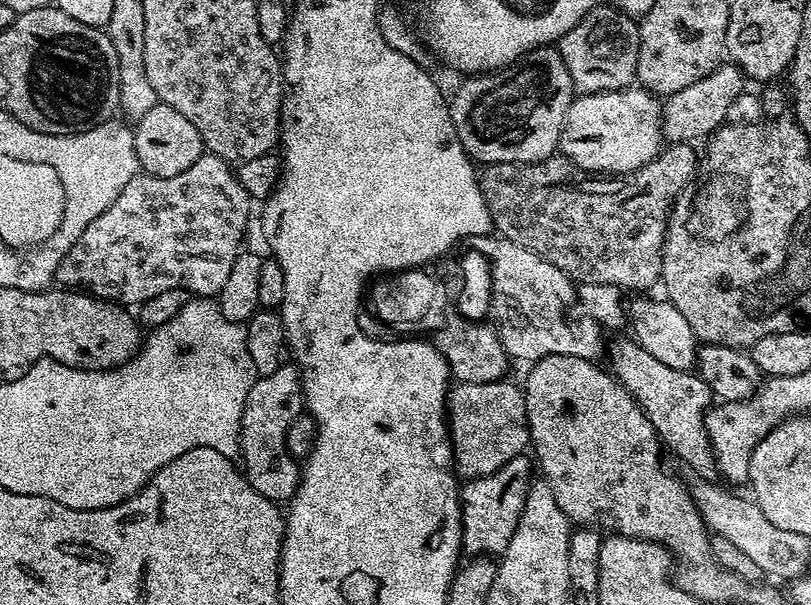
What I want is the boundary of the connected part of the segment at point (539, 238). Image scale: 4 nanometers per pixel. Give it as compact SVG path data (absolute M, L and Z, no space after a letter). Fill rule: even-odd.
M688 142L669 143L638 170L611 178L590 178L586 187L578 189L559 182L560 172L552 160L538 164L490 164L479 173L478 179L492 227L503 239L546 258L546 262L558 266L558 270L580 284L606 282L631 293L661 283L664 235L672 205L696 172L696 152L692 148L695 147Z

